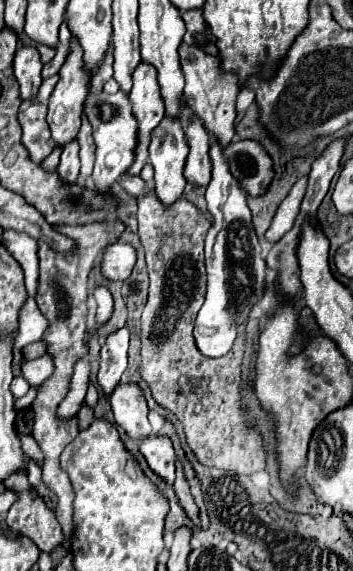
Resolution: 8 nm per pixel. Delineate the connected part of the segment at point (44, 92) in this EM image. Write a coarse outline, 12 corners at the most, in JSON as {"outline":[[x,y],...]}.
{"outline":[[59,74],[43,80],[39,88],[39,102],[45,104],[53,92]]}

